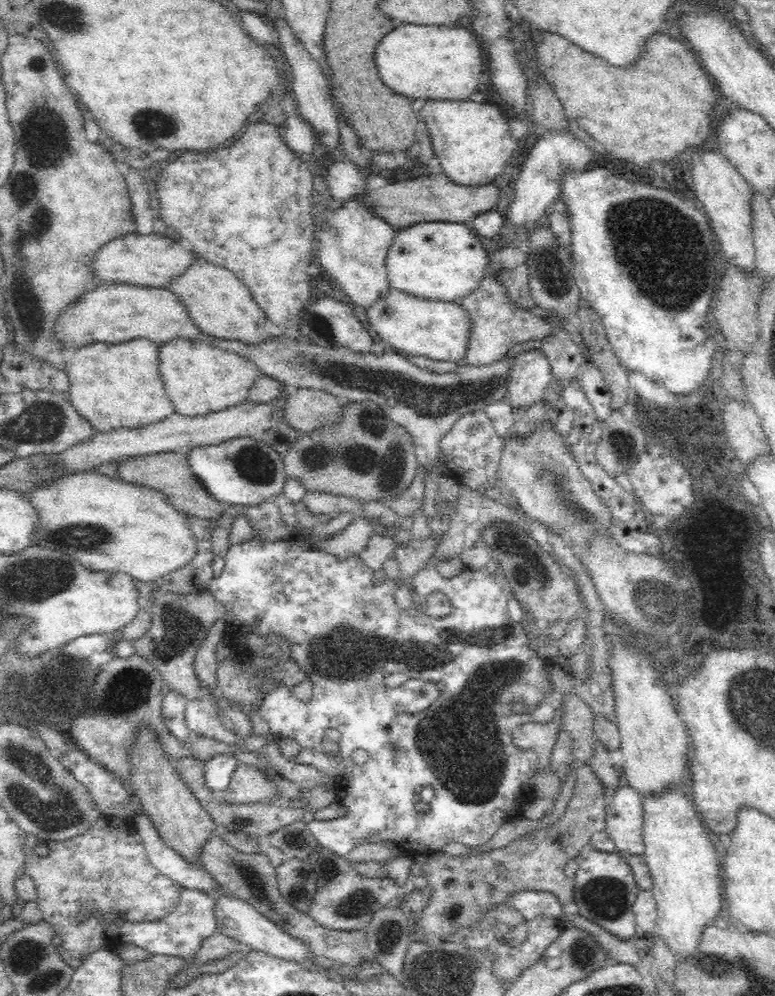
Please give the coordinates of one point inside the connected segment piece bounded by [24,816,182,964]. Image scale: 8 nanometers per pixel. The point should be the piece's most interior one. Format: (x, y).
(90, 885)

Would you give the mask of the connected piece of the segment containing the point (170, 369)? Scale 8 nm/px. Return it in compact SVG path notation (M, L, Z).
M176 338L166 344L158 344L158 352L158 370L162 374L164 390L174 410L188 418L200 418L200 414L240 406L240 402L246 402L248 398L250 386L260 378L260 374L264 374L250 358L190 338Z

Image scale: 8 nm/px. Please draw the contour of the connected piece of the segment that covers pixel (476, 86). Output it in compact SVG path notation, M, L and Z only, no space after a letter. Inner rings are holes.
M396 24L392 26L392 32L388 32L376 46L374 52L374 62L378 68L378 76L384 82L384 86L392 88L392 92L404 96L404 98L414 98L414 100L466 100L482 90L488 82L486 78L486 60L480 42L476 36L460 26L420 26L420 24Z

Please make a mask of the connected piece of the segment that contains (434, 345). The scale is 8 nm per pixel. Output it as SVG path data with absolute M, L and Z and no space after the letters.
M390 286L388 292L384 292L378 298L378 302L368 306L366 310L372 326L382 336L382 340L392 344L398 352L462 364L472 330L472 318L468 310L458 306L456 302L428 300L428 298L404 294L402 290Z

